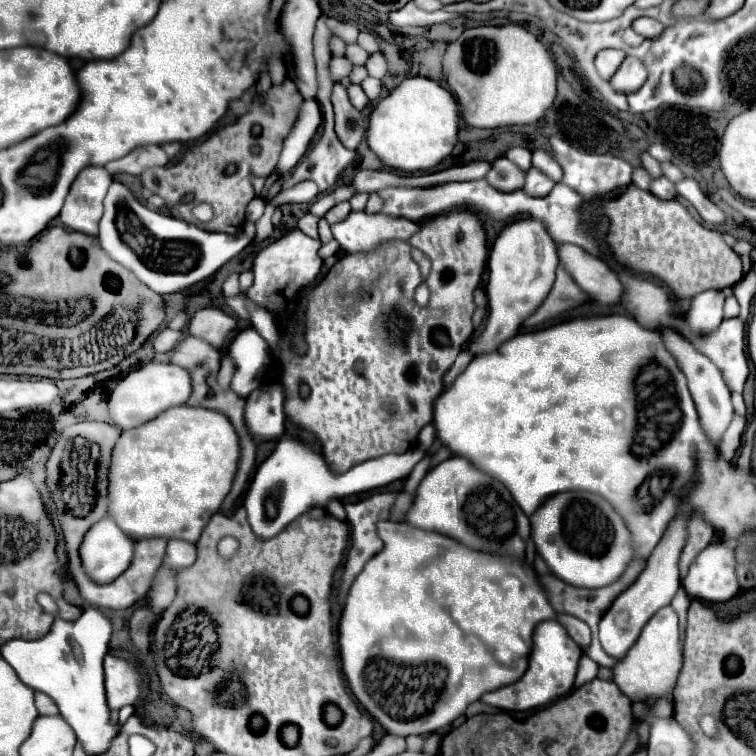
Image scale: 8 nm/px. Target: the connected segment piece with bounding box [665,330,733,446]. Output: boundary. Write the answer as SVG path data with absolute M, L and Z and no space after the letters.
M665 330L665 346L667 346L669 352L673 352L673 356L679 362L679 368L687 376L689 392L693 396L693 402L695 402L695 408L697 408L697 414L699 414L699 424L701 424L703 432L707 434L709 442L713 442L713 446L719 446L723 432L731 424L731 418L733 418L731 392L725 386L725 382L721 378L721 372L717 370L717 366L709 358L705 358L703 354L699 354L695 350L695 346L687 338L683 338L681 334L677 334L673 330Z

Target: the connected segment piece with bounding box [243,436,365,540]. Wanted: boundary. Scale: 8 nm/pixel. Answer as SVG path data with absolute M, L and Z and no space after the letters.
M281 436L273 454L255 470L255 476L243 496L243 506L255 536L267 540L277 536L289 522L309 508L325 506L331 498L345 498L359 492L365 492L365 478L353 478L353 468L337 476L327 468L321 454L295 438Z

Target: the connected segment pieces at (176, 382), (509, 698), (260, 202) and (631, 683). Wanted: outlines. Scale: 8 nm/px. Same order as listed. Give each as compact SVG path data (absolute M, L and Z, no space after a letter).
M149 362L143 368L121 378L119 384L109 392L109 396L107 396L109 416L111 416L113 424L119 426L121 430L137 428L137 426L149 422L151 418L155 418L159 412L185 404L189 394L191 394L191 378L185 372L185 368L179 368L175 364Z
M555 620L539 622L539 626L535 626L535 632L533 632L533 650L529 654L527 672L517 682L483 694L481 702L501 708L501 710L515 710L515 712L545 706L547 702L553 702L555 698L571 692L573 682L575 682L575 666L581 654L583 650L577 644L573 646L571 636L565 632L565 628L559 622Z
M253 198L253 200L249 202L249 206L247 206L247 218L249 218L251 222L257 222L257 220L261 218L263 210L265 210L265 200L263 200L263 198Z
M671 606L661 608L643 628L639 640L629 650L629 654L621 660L617 668L613 668L613 682L625 692L633 702L643 702L649 696L663 696L673 690L677 674L681 670L681 652L679 652L679 630L677 630L677 612Z

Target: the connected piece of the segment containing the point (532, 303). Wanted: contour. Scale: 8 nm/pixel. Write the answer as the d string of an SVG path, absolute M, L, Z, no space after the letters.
M525 218L503 228L489 256L489 282L487 282L489 314L485 330L469 346L473 354L487 352L487 346L499 346L519 332L523 320L529 318L543 304L545 296L551 292L557 264L559 260L555 252L555 242L551 240L551 236L547 234L545 226L539 220Z

